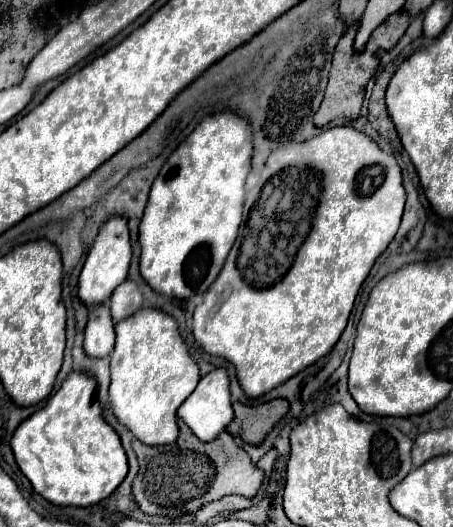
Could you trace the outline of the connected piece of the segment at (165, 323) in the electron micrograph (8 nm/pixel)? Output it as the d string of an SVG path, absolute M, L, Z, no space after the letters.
M141 308L137 314L115 326L117 340L111 354L109 406L119 424L131 430L147 446L173 444L179 436L177 408L187 400L199 382L199 368L179 336L177 322L155 308Z

